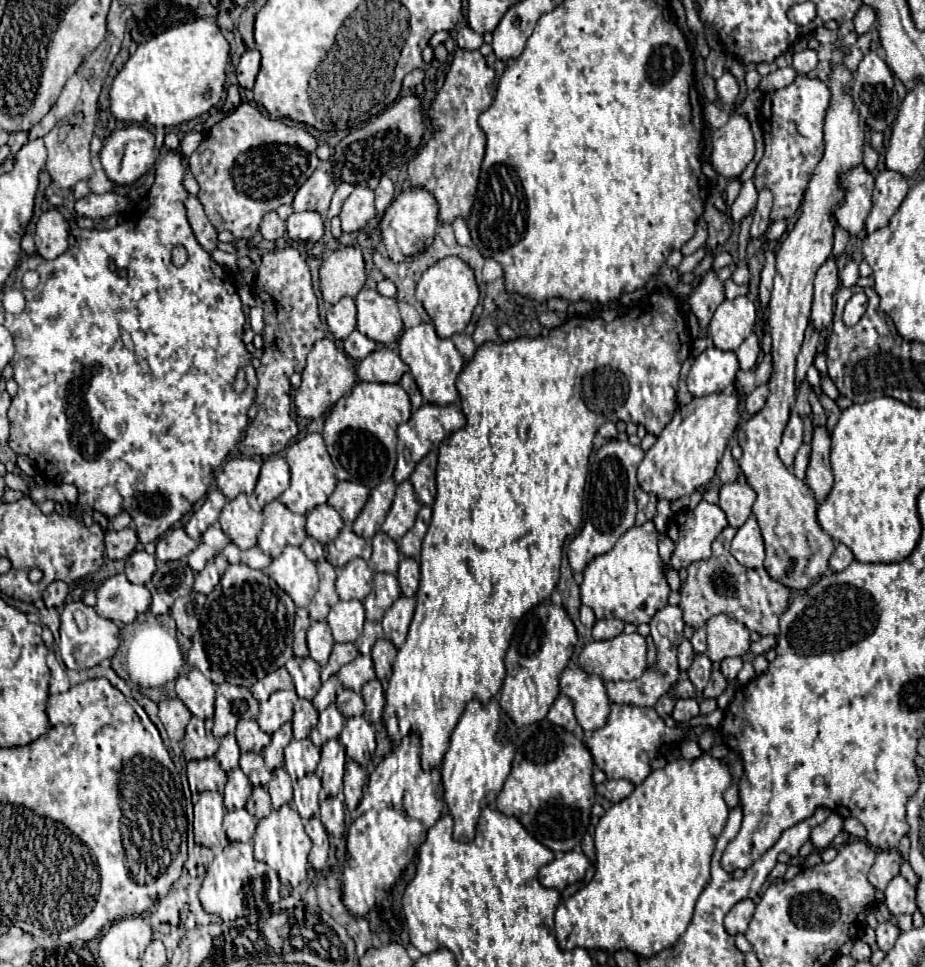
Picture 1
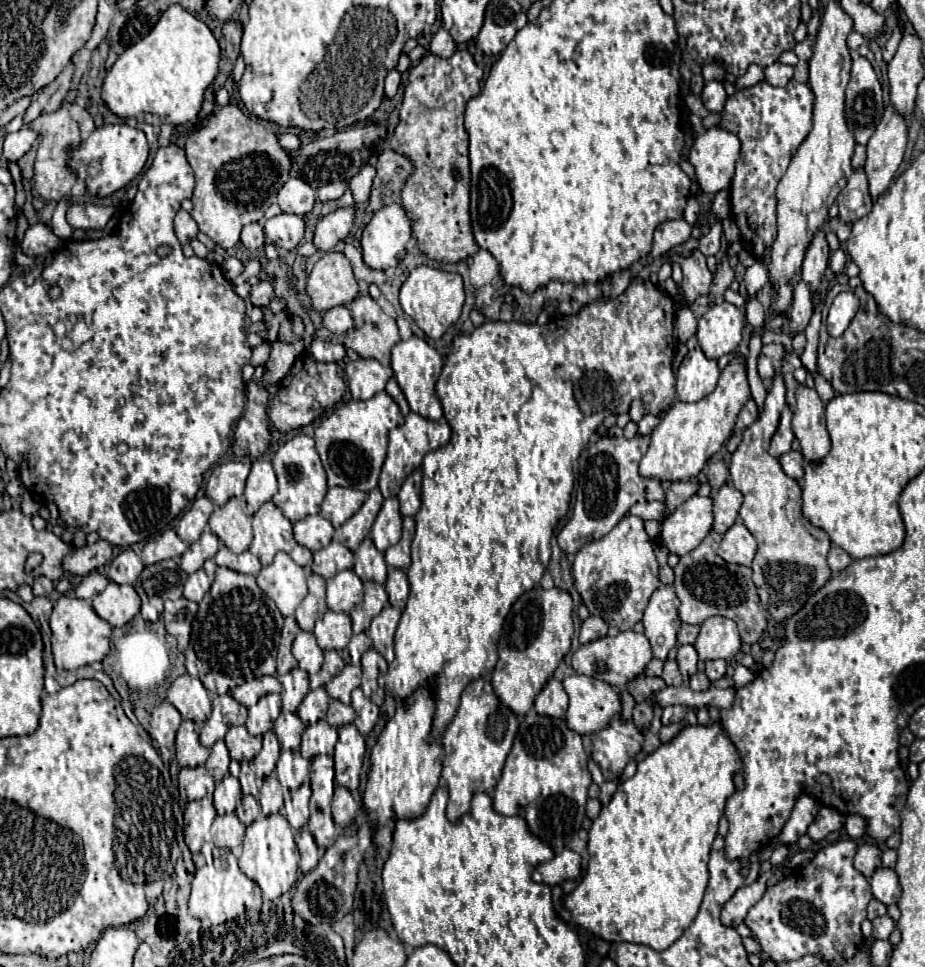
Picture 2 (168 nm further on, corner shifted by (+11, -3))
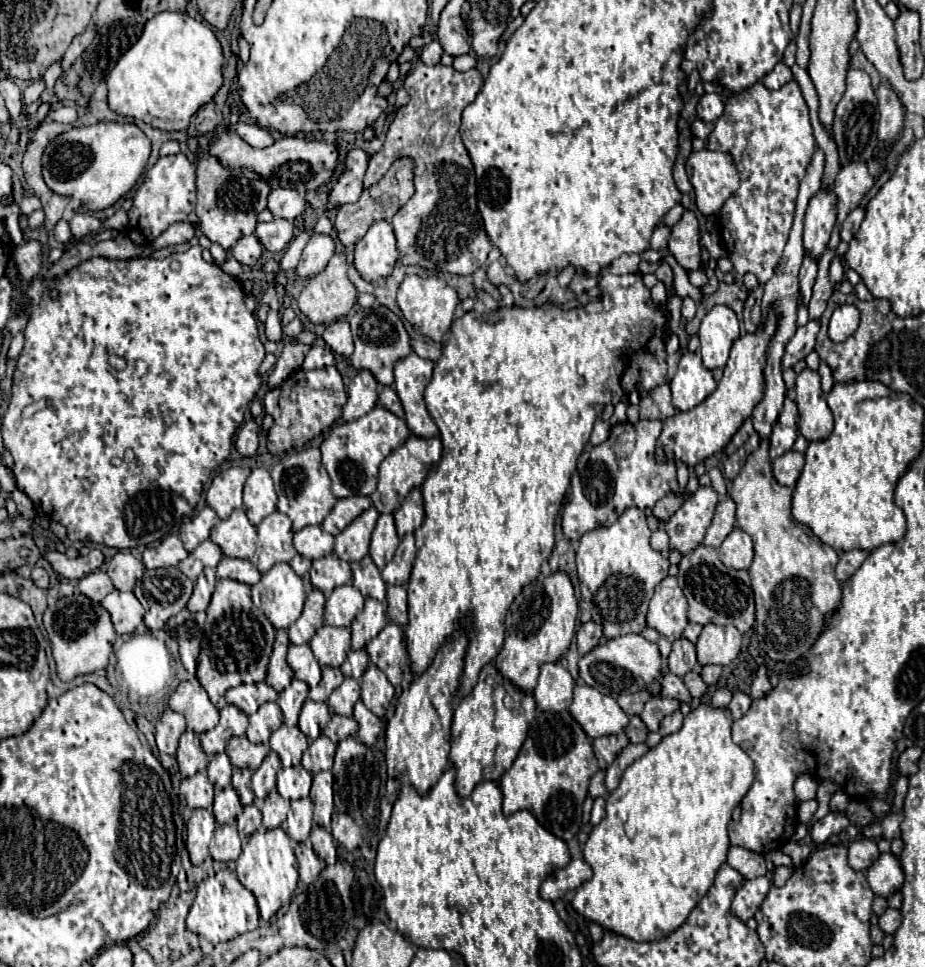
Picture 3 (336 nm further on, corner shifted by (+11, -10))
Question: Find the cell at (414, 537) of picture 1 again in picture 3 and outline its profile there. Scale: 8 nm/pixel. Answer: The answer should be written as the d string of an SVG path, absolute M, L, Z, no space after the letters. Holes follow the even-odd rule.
M406 535L400 541L400 547L398 547L394 559L382 569L382 579L388 585L406 585L408 579L410 579L414 557L416 557L414 535Z

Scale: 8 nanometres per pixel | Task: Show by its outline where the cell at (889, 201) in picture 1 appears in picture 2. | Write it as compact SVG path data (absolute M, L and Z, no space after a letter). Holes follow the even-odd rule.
M888 106L882 122L878 124L876 132L868 142L868 158L864 164L872 200L878 200L892 184L896 170L902 164L906 134L906 122Z

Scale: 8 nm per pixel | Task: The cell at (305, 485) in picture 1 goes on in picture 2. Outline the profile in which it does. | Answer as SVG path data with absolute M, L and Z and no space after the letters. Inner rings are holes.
M306 434L294 436L290 442L278 448L278 452L272 458L272 466L278 476L278 494L274 496L272 502L284 512L284 516L288 516L288 520L292 522L298 522L304 516L318 514L328 486L326 486L326 472L314 450L314 440Z

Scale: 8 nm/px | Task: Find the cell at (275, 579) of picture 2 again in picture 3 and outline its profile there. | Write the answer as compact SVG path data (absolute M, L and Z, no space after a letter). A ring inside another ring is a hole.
M288 563L274 565L252 585L254 605L268 617L274 629L288 629L300 617L304 599L304 583Z

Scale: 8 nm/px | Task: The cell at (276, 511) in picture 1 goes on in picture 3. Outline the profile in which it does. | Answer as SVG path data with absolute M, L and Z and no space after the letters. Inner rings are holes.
M274 511L258 525L258 551L256 551L256 567L266 573L276 563L290 563L296 555L292 545L292 523L290 519Z

